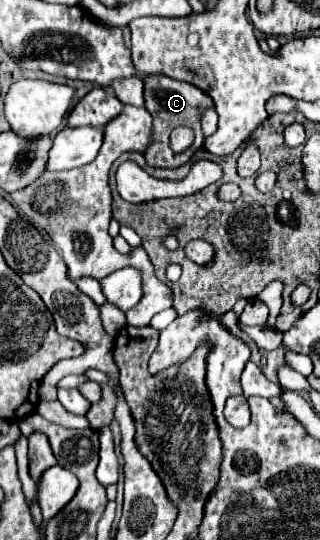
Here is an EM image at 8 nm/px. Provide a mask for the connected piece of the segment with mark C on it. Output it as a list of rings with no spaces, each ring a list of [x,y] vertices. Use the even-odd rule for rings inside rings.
[[[148,75],[148,79],[144,81],[144,99],[146,99],[146,109],[148,109],[148,113],[150,113],[152,119],[154,119],[154,125],[152,125],[152,139],[154,139],[154,143],[152,143],[152,147],[148,149],[148,153],[144,155],[144,157],[146,157],[146,163],[148,163],[150,167],[160,167],[160,169],[176,169],[176,167],[182,167],[182,165],[188,163],[188,161],[192,159],[192,155],[194,155],[196,151],[200,151],[202,145],[204,145],[204,139],[206,139],[206,137],[204,137],[204,133],[202,133],[200,119],[202,119],[202,111],[204,111],[204,109],[214,107],[210,95],[206,95],[206,93],[200,91],[198,87],[192,87],[192,85],[184,83],[184,81],[176,81],[176,79],[164,77],[164,75]],[[180,125],[188,125],[188,127],[192,127],[194,133],[196,133],[196,139],[194,139],[194,145],[192,145],[192,155],[176,155],[176,153],[170,149],[170,133],[172,133],[176,127],[180,127]]]

